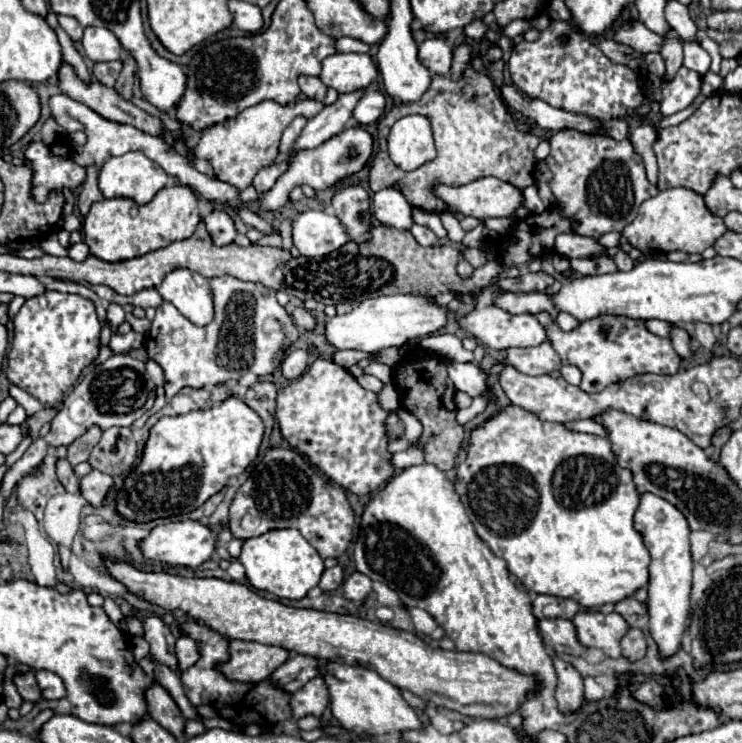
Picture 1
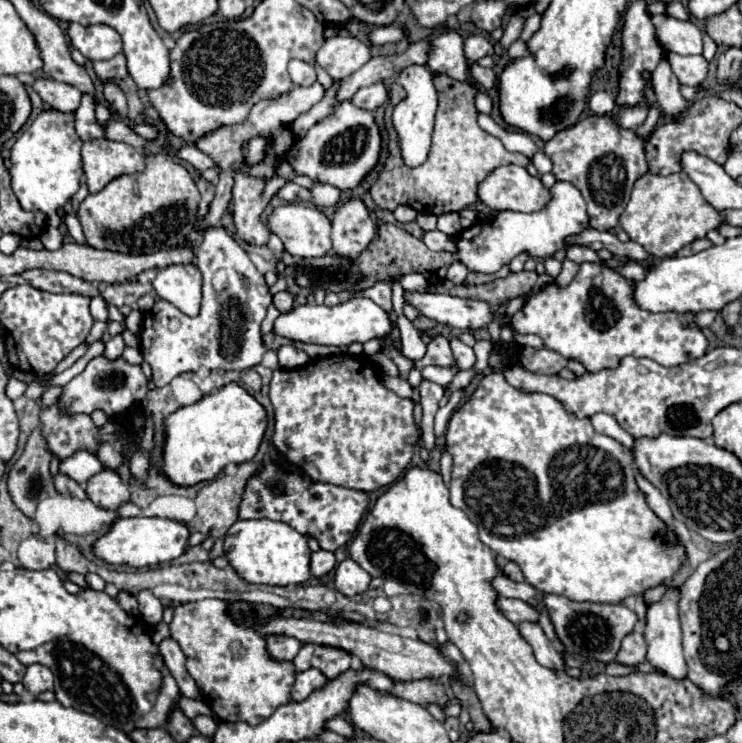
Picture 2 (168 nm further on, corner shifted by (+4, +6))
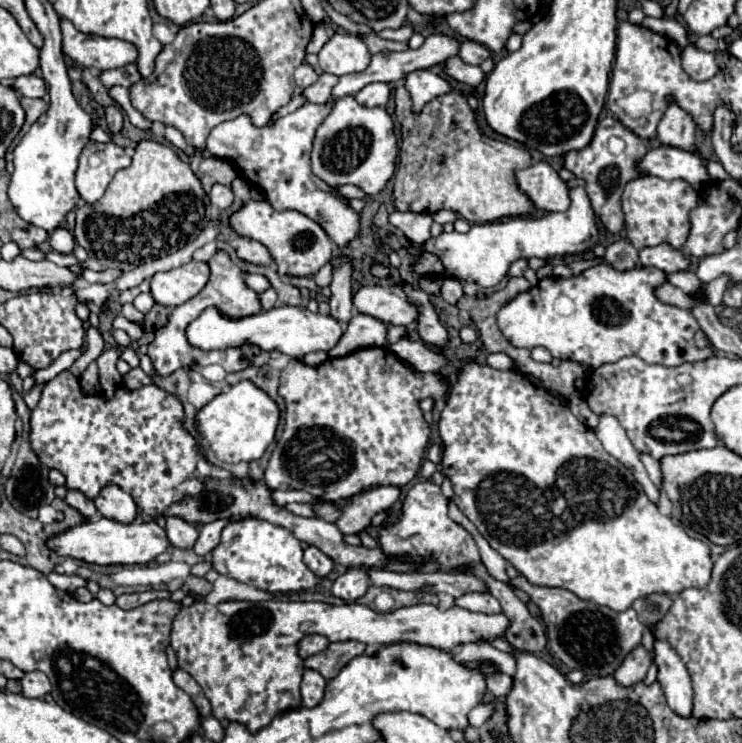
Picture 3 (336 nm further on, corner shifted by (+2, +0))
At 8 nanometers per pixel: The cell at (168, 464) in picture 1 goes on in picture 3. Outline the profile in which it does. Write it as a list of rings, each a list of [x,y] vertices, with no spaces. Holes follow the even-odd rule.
[[[242,380],[226,388],[196,414],[196,424],[202,436],[210,442],[216,458],[226,464],[258,460],[266,452],[268,444],[274,440],[278,420],[278,404],[250,380]]]

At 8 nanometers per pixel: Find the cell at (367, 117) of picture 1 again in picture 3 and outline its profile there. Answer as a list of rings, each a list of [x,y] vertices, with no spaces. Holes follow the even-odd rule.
[[[372,82],[372,84],[366,84],[354,98],[358,104],[368,108],[386,106],[390,100],[390,86],[386,82]]]

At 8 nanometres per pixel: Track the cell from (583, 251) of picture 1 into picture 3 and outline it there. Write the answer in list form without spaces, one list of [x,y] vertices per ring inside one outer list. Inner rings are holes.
[[[658,244],[652,248],[644,248],[640,252],[640,264],[642,266],[654,266],[660,268],[666,274],[672,272],[686,272],[690,270],[690,260],[682,250],[674,250],[670,244]]]

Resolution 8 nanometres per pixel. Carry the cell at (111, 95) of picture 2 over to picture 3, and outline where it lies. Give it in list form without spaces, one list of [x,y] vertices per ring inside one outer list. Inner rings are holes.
[[[108,106],[104,110],[104,118],[106,118],[106,126],[112,134],[118,134],[122,130],[122,112],[118,106]]]

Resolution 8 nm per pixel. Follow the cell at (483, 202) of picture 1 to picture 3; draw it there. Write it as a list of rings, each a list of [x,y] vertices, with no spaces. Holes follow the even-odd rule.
[[[538,162],[530,168],[520,170],[516,178],[520,190],[528,194],[538,210],[564,212],[570,206],[570,188],[550,164]]]

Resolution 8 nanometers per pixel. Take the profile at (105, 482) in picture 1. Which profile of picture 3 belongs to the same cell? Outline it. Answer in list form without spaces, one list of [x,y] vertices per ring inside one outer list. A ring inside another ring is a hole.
[[[106,486],[94,504],[104,518],[114,518],[116,522],[132,522],[138,510],[132,496],[118,486]]]

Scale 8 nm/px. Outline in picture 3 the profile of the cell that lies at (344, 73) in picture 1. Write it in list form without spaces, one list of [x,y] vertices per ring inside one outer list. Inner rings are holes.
[[[334,32],[334,36],[318,52],[318,64],[324,72],[336,76],[362,72],[370,64],[370,52],[358,36],[348,32]]]

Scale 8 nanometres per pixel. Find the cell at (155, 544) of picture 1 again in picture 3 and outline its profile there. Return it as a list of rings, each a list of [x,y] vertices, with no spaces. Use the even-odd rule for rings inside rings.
[[[98,518],[98,520],[86,520],[78,526],[72,526],[60,534],[54,534],[46,540],[46,546],[56,552],[58,556],[70,556],[84,560],[88,564],[148,564],[154,560],[154,556],[168,550],[170,542],[166,538],[166,530],[160,528],[154,520],[142,522],[142,524],[120,524],[110,518]]]

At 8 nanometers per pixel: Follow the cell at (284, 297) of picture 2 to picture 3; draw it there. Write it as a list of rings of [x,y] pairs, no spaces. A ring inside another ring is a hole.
[[[272,288],[258,294],[258,298],[260,298],[260,304],[262,304],[262,310],[270,310],[270,308],[274,308],[278,304],[278,296],[276,296],[276,292]]]

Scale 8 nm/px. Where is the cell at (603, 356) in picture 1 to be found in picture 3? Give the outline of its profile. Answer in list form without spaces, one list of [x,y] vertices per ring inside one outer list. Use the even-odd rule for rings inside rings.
[[[600,264],[588,268],[572,278],[542,278],[530,290],[518,294],[498,312],[498,328],[504,338],[520,348],[546,348],[554,358],[574,360],[590,368],[598,368],[608,362],[618,362],[624,356],[640,356],[646,362],[662,366],[678,366],[684,362],[710,358],[710,348],[696,348],[694,334],[698,332],[698,322],[690,310],[664,304],[656,298],[656,288],[666,282],[666,274],[658,268],[634,268],[628,272],[618,272],[610,264]]]

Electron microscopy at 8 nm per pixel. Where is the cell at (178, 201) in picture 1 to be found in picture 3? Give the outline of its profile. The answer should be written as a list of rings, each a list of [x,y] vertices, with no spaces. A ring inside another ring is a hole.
[[[140,140],[132,164],[114,174],[106,194],[94,204],[76,208],[76,244],[82,246],[104,268],[128,272],[144,258],[168,256],[186,242],[198,238],[206,228],[206,192],[190,164],[154,140]]]

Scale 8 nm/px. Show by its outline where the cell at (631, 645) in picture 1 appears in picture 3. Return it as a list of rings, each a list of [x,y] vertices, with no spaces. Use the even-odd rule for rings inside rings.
[[[638,646],[624,658],[622,666],[614,672],[614,680],[620,686],[634,686],[646,678],[650,664],[652,664],[652,658],[642,646]]]

